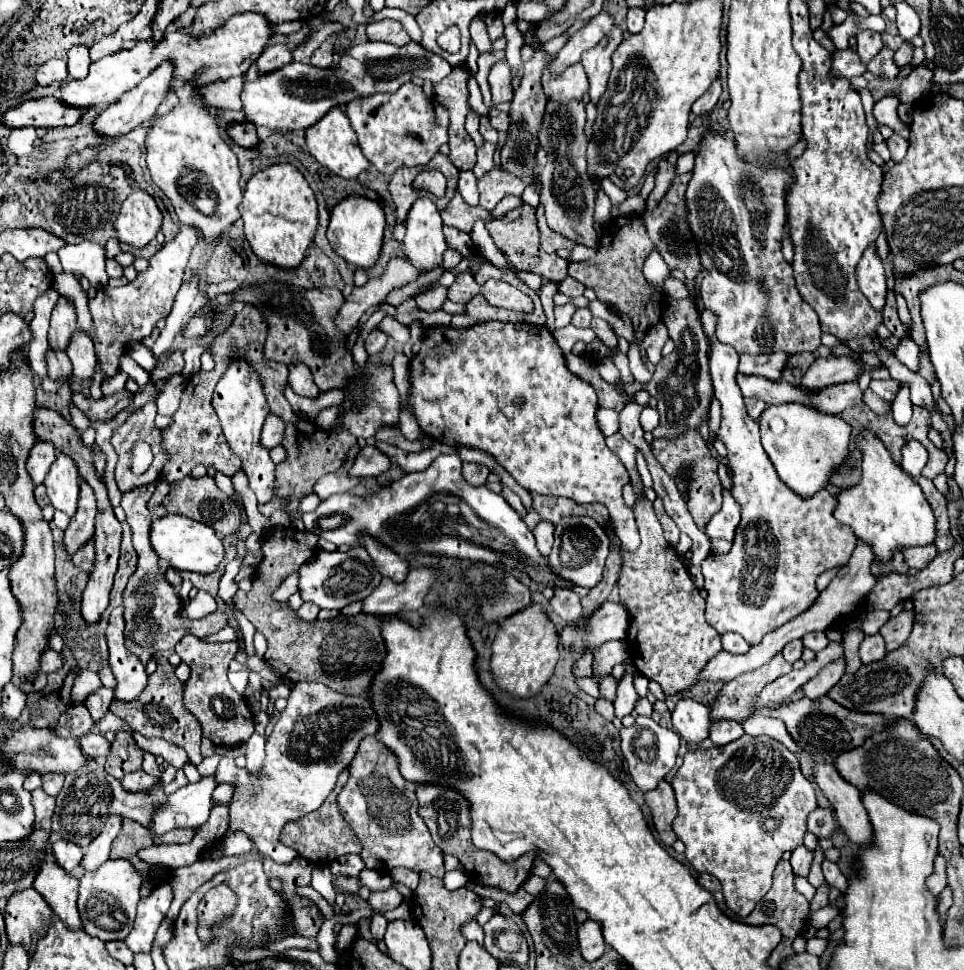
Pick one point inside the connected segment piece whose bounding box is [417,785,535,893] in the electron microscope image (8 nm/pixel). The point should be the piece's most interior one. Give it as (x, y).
(446, 814)

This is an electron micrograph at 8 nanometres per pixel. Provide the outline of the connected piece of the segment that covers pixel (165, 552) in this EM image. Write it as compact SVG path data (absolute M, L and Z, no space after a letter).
M165 515L161 519L155 519L151 525L151 545L161 559L167 559L171 563L171 567L179 571L195 571L203 575L213 573L225 557L225 545L217 537L213 527L183 515Z

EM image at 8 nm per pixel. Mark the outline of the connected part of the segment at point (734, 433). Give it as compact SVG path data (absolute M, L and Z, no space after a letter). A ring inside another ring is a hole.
M703 311L703 329L711 337L711 355L709 355L709 367L711 367L711 379L715 387L715 395L721 401L721 429L717 437L725 443L727 447L727 457L729 457L729 469L733 473L733 489L731 495L733 499L741 505L741 523L735 529L735 539L733 547L725 555L709 555L703 565L701 573L705 577L705 589L707 589L707 609L705 609L705 619L711 627L715 627L719 633L735 631L739 633L749 645L757 645L767 633L779 629L783 623L791 621L795 615L801 615L815 599L819 597L819 591L815 587L815 579L837 565L845 565L857 545L855 533L849 527L843 527L835 517L833 511L837 507L835 495L831 495L827 489L819 491L811 499L803 499L795 495L775 473L773 465L769 463L769 457L765 449L761 447L759 439L759 423L753 421L743 405L743 395L735 383L737 375L737 365L739 365L739 355L735 349L727 347L725 343L719 343L715 339L715 315L711 311ZM747 533L769 533L769 559L767 555L761 555L765 547L749 547L747 549ZM765 571L773 571L773 583L769 587L769 595L765 599Z

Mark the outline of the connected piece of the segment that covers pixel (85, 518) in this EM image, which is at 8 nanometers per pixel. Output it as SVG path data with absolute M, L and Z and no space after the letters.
M81 481L81 495L79 495L79 509L75 517L71 517L69 527L65 529L63 545L69 555L79 551L95 533L95 515L97 515L97 505L95 505L95 493L87 485L87 481Z

